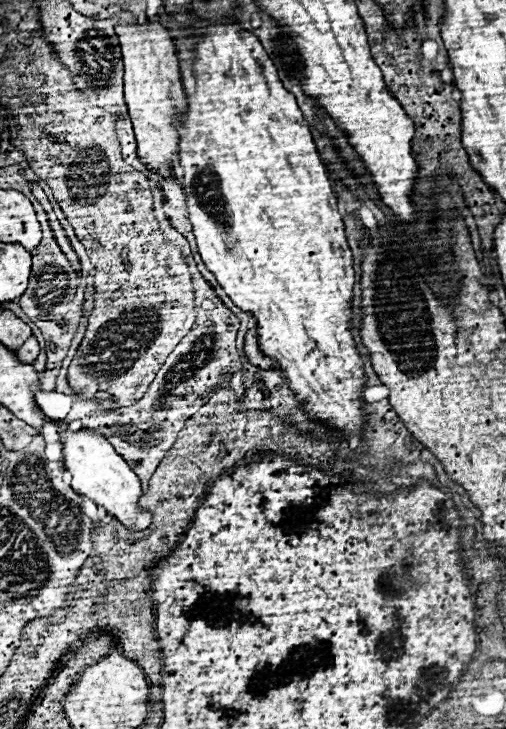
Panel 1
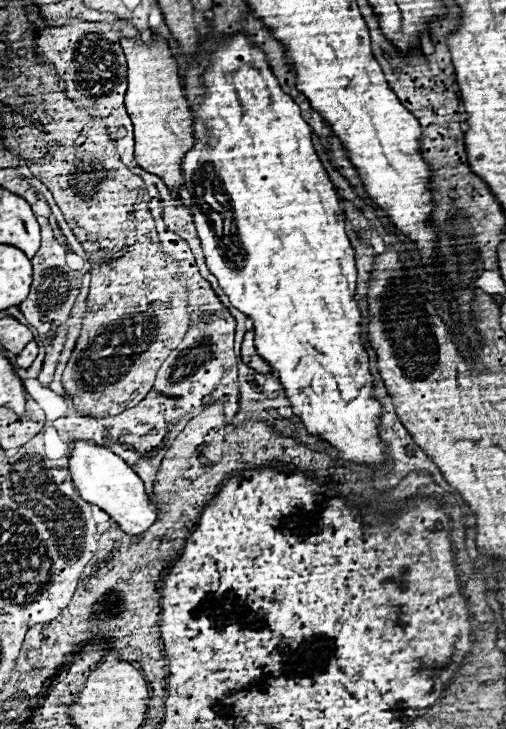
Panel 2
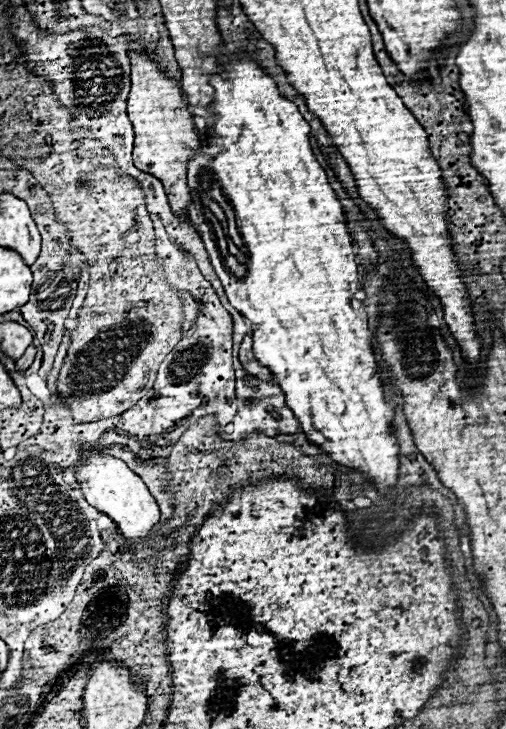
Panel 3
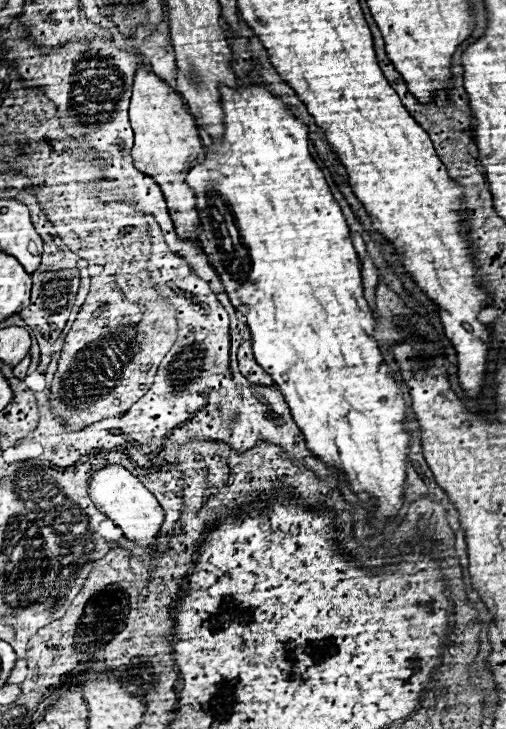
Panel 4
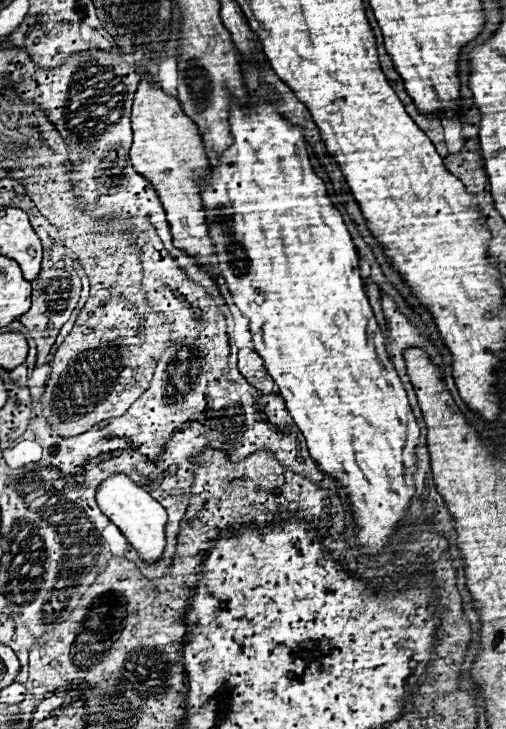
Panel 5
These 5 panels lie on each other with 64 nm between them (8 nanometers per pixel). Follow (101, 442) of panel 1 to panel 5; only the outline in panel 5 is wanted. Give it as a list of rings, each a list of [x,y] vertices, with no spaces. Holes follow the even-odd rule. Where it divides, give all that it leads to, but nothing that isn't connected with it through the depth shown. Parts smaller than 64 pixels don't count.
[[[116,474],[106,478],[98,490],[96,490],[96,502],[100,510],[120,528],[120,532],[126,536],[130,546],[138,552],[140,560],[146,564],[156,564],[162,558],[162,552],[166,548],[166,510],[162,504],[158,504],[146,490],[142,490],[138,484],[134,484],[128,476]]]

